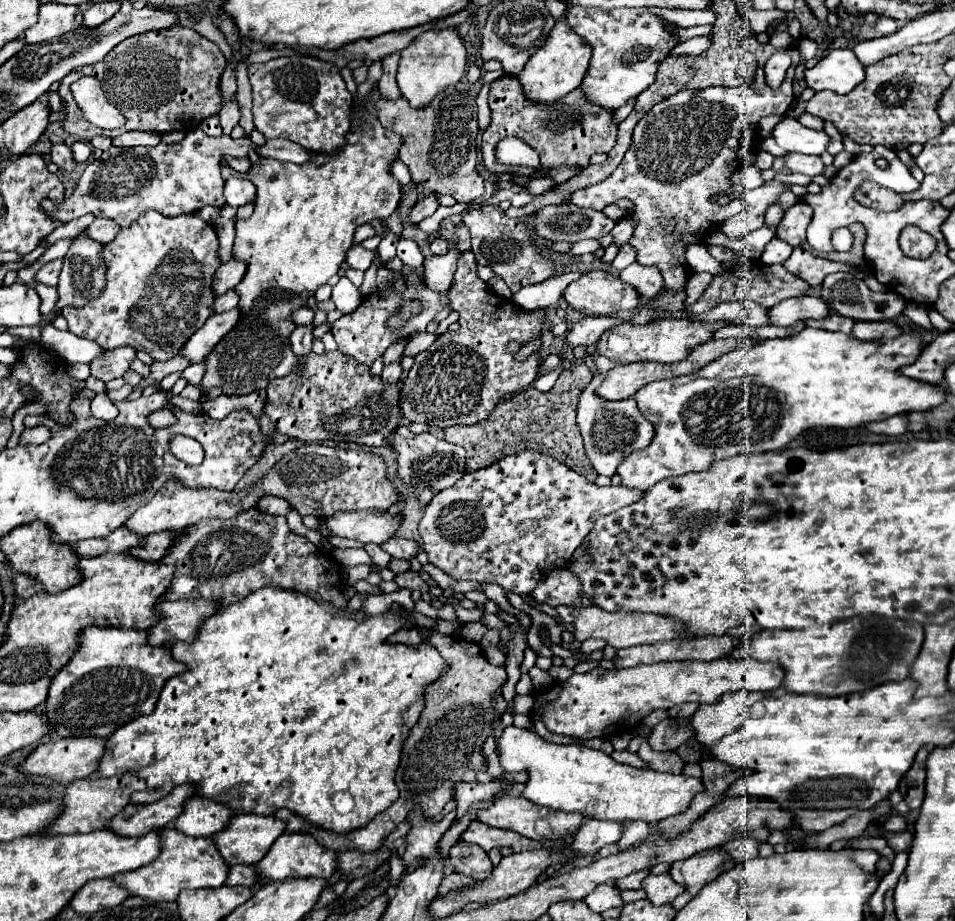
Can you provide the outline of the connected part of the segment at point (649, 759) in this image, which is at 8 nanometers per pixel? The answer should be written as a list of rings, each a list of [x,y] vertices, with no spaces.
[[[648,736],[642,741],[640,745],[640,751],[638,755],[654,769],[654,771],[670,771],[670,773],[682,773],[682,767],[684,767],[684,761],[674,753],[674,751],[668,751],[668,753],[660,753],[660,751],[652,751],[648,744]]]

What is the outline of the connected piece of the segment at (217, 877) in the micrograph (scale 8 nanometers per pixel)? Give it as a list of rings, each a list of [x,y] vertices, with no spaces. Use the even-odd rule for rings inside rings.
[[[162,829],[162,853],[152,863],[120,873],[114,877],[114,881],[122,887],[126,887],[132,895],[154,899],[154,901],[176,901],[178,893],[182,889],[202,889],[202,887],[222,887],[228,877],[230,867],[224,863],[224,859],[218,855],[218,849],[214,847],[214,841],[208,837],[188,837],[174,829]]]

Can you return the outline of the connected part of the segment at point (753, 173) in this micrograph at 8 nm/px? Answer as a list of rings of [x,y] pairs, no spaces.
[[[744,165],[742,169],[738,169],[732,177],[730,177],[732,183],[738,183],[742,185],[744,189],[756,189],[756,187],[762,187],[766,181],[762,179],[760,175],[760,169],[756,169],[754,165]]]

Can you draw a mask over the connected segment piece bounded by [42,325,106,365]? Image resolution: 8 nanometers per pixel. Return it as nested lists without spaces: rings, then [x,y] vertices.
[[[46,325],[42,329],[42,345],[54,351],[68,365],[92,363],[96,357],[102,357],[106,353],[106,349],[98,347],[98,343],[76,337],[70,331],[58,331],[52,325]]]

